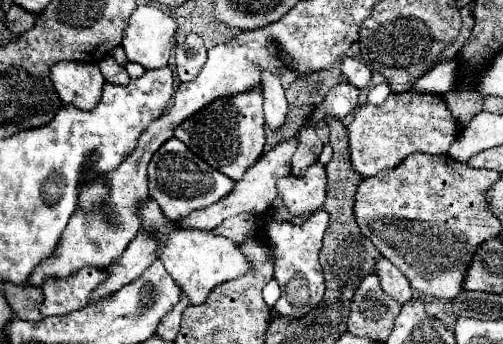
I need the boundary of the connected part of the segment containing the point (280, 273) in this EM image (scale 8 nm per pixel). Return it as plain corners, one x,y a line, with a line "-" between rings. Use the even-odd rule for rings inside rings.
318,209
312,213
302,225
292,225
290,221
270,219
266,223
268,247
274,253
274,279
280,283
282,295
276,301
272,315
274,317
292,317
298,319
316,307
324,295
324,275
322,265
318,261
318,251
322,247
322,237
328,227
328,213

